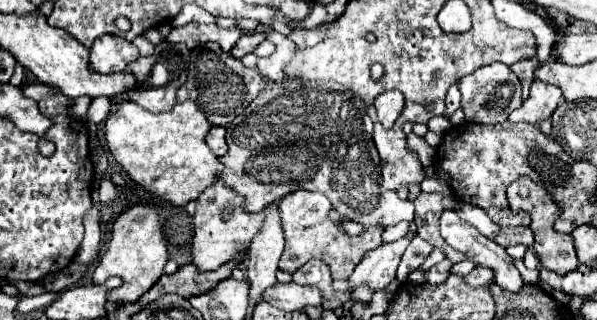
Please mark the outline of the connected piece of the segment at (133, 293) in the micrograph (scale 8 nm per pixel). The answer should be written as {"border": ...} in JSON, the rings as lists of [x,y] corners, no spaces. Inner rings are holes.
{"border":[[[136,204],[128,212],[120,214],[112,224],[110,246],[104,256],[100,256],[98,266],[92,274],[94,284],[104,284],[110,276],[120,276],[122,285],[110,290],[107,300],[111,302],[136,302],[146,290],[150,290],[162,276],[164,264],[168,262],[168,250],[162,238],[162,220],[156,206]]]}

